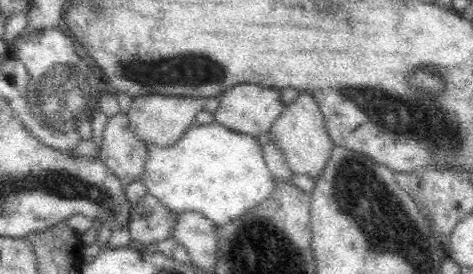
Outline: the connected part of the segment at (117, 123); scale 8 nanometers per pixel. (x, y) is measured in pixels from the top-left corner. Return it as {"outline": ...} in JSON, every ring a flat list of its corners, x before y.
{"outline":[[117,112,115,116,108,118,98,156,125,187,129,186,131,182,141,179,141,174,145,172,145,145,137,140,133,132,130,131,125,113]]}

